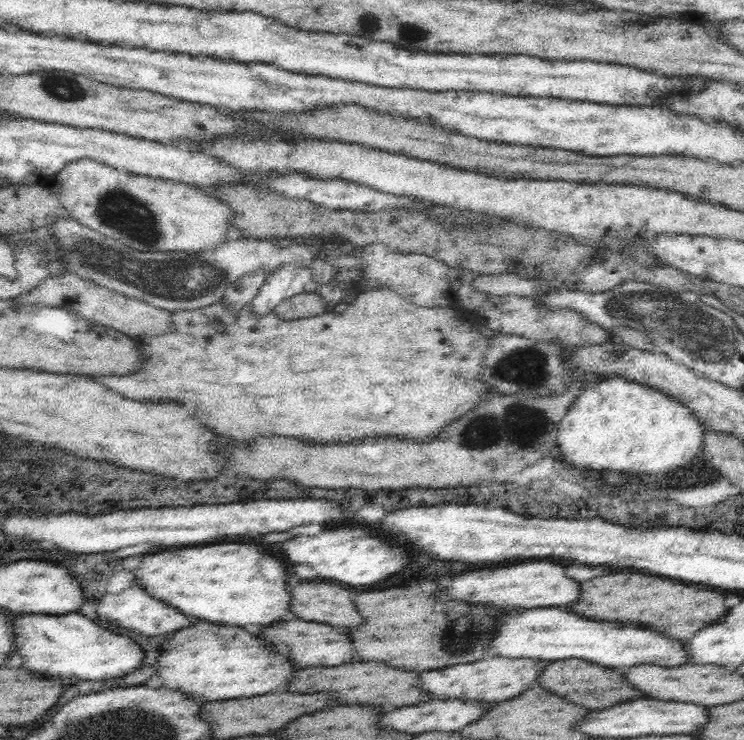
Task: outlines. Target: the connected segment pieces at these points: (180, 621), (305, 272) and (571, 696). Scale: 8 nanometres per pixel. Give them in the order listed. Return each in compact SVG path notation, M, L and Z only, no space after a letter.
M132 586L132 588L126 588L116 594L106 594L98 608L96 608L96 614L100 618L106 618L110 624L114 624L116 628L120 630L130 630L130 632L138 632L142 636L158 636L158 634L170 634L170 632L176 632L178 628L184 628L188 626L188 618L186 616L180 616L180 612L164 606L159 600L154 600L150 596L144 594L144 590L140 590L138 586Z
M280 266L270 273L261 284L257 295L249 302L249 312L254 316L266 316L281 303L302 293L318 292L320 288L312 281L312 270L303 266Z
M584 659L549 661L534 682L544 691L556 694L560 699L593 711L642 698L642 696L638 696L638 691L632 689L625 681L620 669L601 667Z

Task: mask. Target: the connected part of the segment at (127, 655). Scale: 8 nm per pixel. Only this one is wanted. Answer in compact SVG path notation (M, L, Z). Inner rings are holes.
M20 613L12 620L12 652L20 656L22 668L44 676L76 676L80 680L102 680L124 676L134 670L140 660L140 648L124 636L116 636L80 614L66 616L28 616Z

